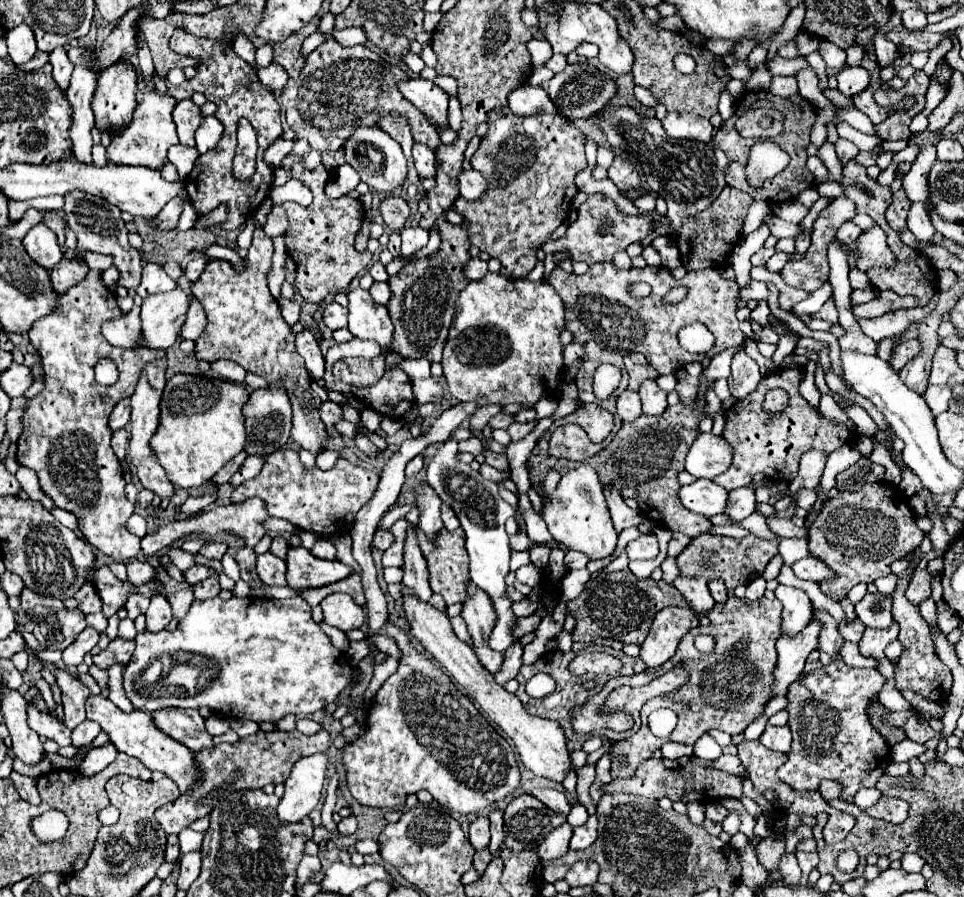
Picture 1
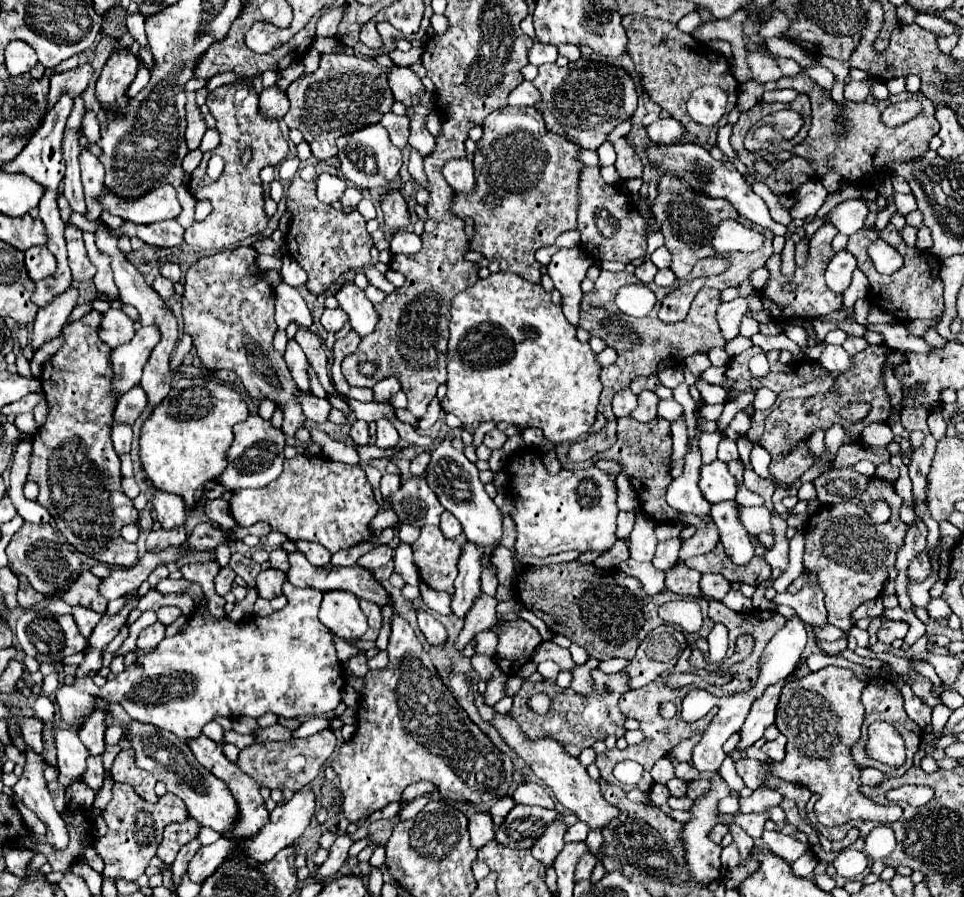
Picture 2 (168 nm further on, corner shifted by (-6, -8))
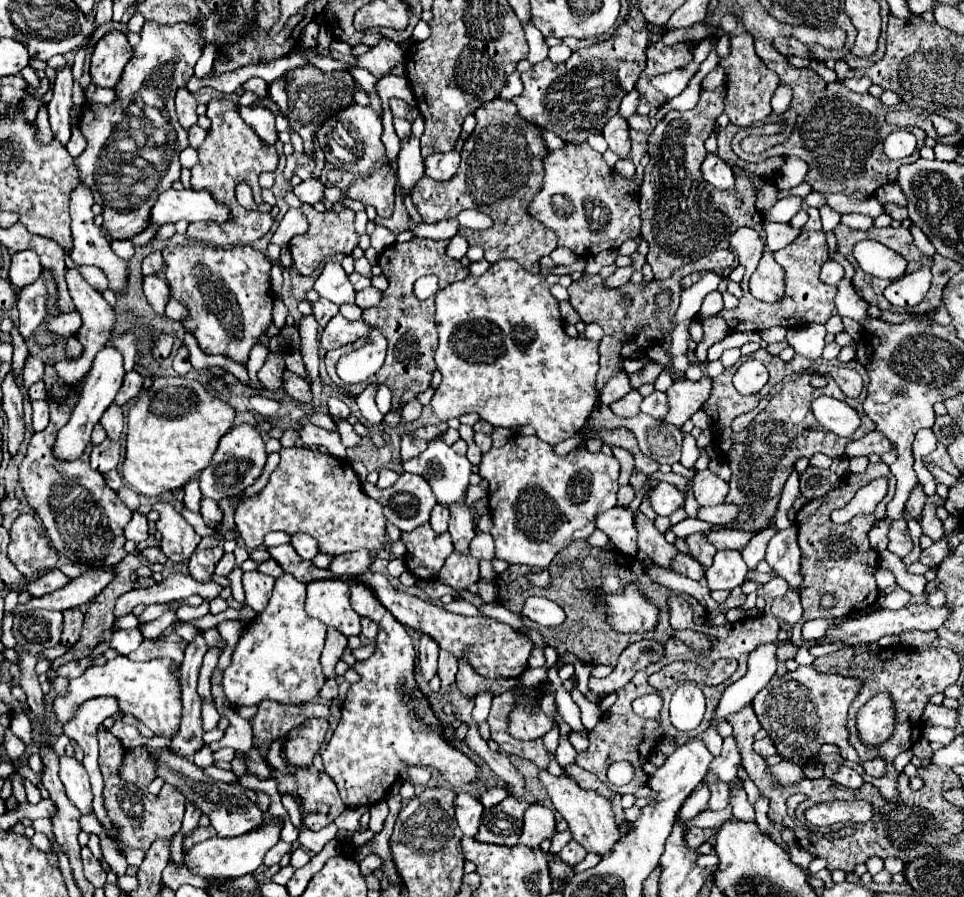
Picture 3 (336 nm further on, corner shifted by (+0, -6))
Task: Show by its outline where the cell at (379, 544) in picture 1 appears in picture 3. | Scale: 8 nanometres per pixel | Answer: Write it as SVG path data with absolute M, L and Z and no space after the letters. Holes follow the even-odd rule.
M360 549L360 551L352 551L340 557L334 557L332 563L328 565L328 571L332 571L336 579L344 579L350 575L360 575L362 571L368 571L370 563L372 563L370 553L366 549Z

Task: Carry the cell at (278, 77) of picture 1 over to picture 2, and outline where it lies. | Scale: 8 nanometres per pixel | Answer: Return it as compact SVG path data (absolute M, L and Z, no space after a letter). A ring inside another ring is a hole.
M278 85L268 87L260 93L260 111L264 113L264 117L270 119L284 117L284 113L288 111L288 97L284 95L284 91L280 91Z

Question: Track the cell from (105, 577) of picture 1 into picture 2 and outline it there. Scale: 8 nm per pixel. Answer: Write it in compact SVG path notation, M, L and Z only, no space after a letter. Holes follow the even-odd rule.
M84 569L82 575L78 577L78 581L70 587L70 591L66 591L66 595L62 595L62 599L70 605L84 605L98 613L104 613L108 601L98 591L100 583L102 583L100 577L96 577L88 569Z

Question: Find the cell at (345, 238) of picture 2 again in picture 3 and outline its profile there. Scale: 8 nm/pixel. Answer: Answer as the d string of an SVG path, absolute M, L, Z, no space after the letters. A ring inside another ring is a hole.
M302 205L302 211L310 223L310 229L308 229L308 233L298 235L290 241L294 267L300 271L300 275L312 275L324 263L324 259L328 259L330 255L336 255L336 253L348 255L358 245L358 235L354 229L354 211L326 209L324 213L316 213L312 209L312 205Z

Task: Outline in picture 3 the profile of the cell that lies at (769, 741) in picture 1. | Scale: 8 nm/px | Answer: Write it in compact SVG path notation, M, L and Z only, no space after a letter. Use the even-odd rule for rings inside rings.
M770 737L766 739L760 739L760 741L754 741L754 751L760 753L762 757L770 757L770 755L776 755L776 747L772 743Z

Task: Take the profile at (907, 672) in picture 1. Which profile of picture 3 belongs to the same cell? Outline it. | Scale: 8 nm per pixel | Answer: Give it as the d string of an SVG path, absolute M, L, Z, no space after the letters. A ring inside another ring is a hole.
M916 485L916 487L914 487L914 491L910 493L908 503L906 503L906 509L910 511L910 515L912 515L914 519L922 513L924 501L926 501L926 495L924 495L924 491L922 491L922 485Z

